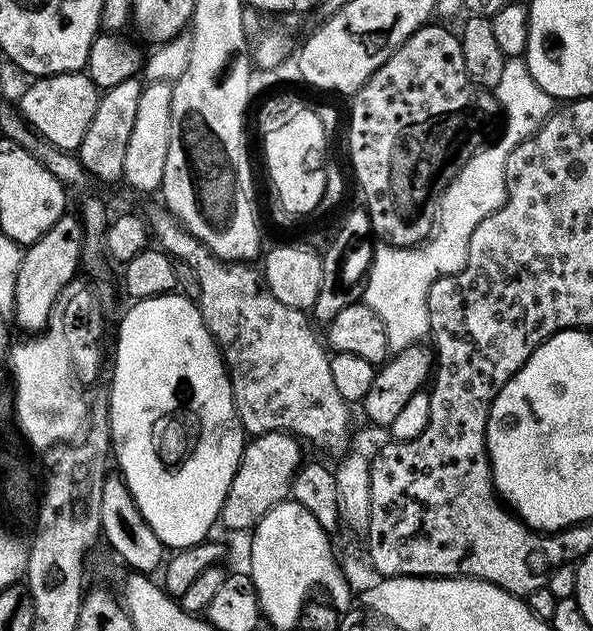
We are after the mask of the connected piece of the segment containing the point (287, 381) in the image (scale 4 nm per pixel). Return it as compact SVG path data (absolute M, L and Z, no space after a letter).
M154 210L150 218L148 214L148 229L153 241L171 258L188 264L188 268L196 272L196 280L200 284L196 299L198 308L202 312L208 332L222 351L222 360L226 363L226 371L230 373L234 407L247 435L257 436L268 432L292 434L303 443L311 442L316 449L323 450L326 454L345 455L351 449L351 407L342 399L336 383L332 380L331 355L319 331L318 334L314 331L315 323L308 317L307 311L280 304L280 300L276 300L276 296L272 296L272 292L267 288L265 277L259 271L257 274L252 268L253 265L244 262L223 262L184 229L169 210Z

